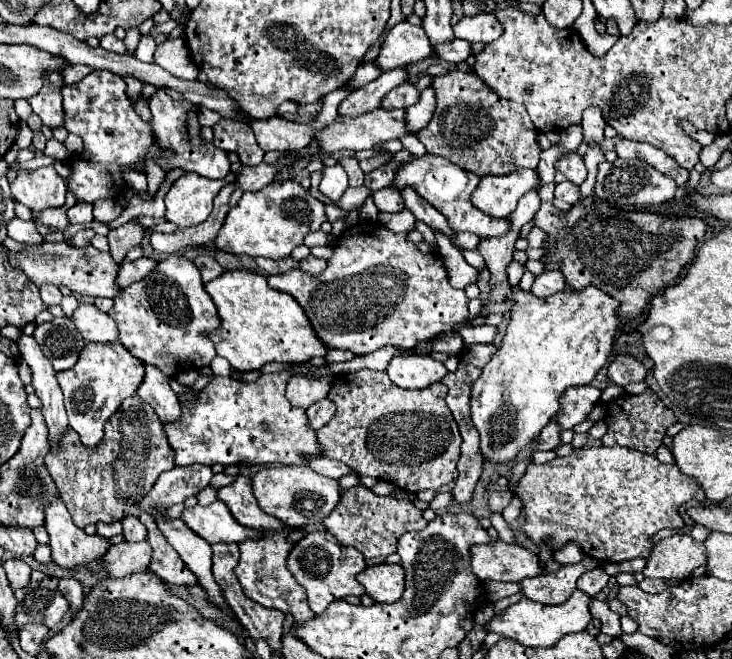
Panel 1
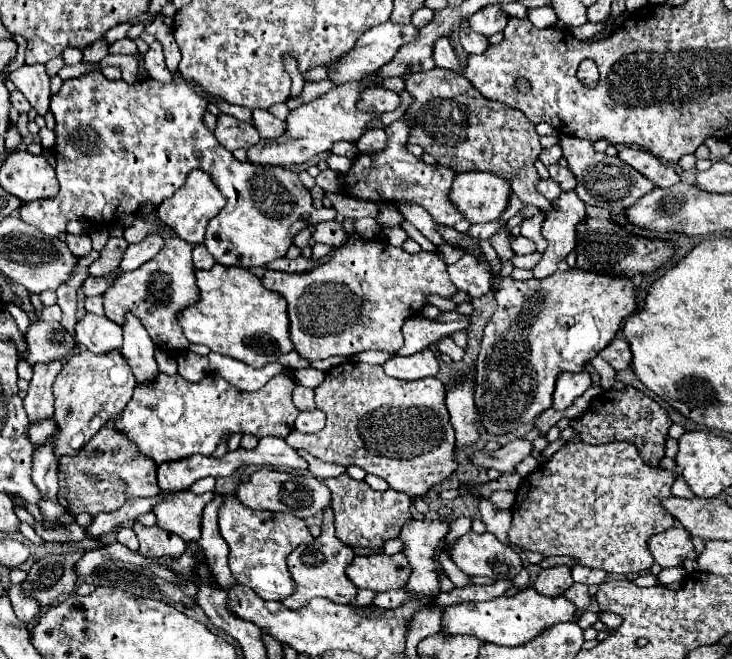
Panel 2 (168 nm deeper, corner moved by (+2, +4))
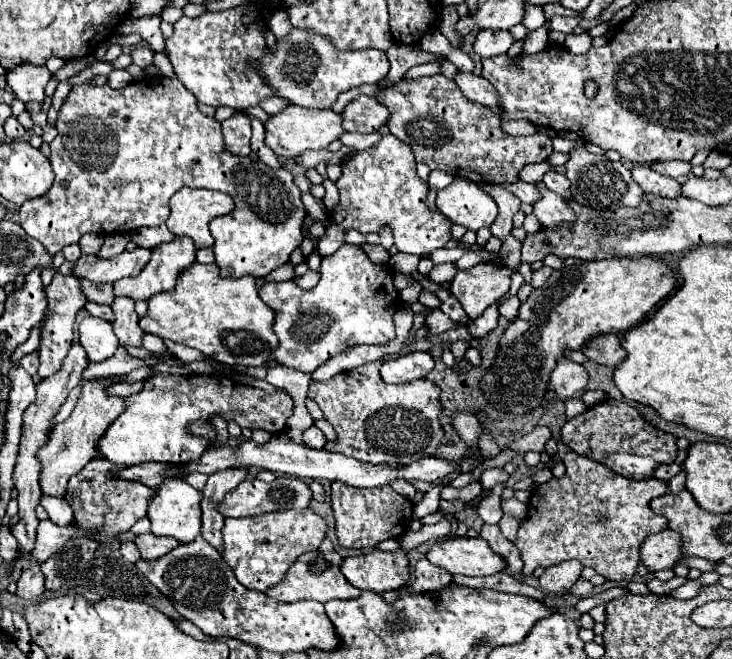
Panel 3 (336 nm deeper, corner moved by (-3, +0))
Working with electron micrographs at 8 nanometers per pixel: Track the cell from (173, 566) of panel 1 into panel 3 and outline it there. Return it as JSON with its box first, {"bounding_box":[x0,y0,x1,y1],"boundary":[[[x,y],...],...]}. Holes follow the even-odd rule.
{"bounding_box":[136,534,180,560],"boundary":[[[142,534],[142,536],[136,536],[136,546],[142,554],[142,558],[146,560],[154,560],[154,558],[160,558],[164,554],[168,554],[170,550],[174,550],[176,546],[180,546],[178,540],[172,540],[168,536],[154,536],[154,534]]]}

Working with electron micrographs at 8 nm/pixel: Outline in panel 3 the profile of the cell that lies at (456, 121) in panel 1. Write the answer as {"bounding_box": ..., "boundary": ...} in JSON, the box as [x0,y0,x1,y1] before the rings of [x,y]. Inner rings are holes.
{"bounding_box":[376,74,552,184],"boundary":[[[442,74],[400,80],[382,90],[376,100],[390,110],[388,128],[412,148],[416,162],[456,178],[476,180],[480,184],[508,184],[520,180],[520,170],[526,164],[542,162],[552,154],[552,138],[538,132],[532,136],[506,134],[500,116],[488,112],[484,104],[468,100],[456,82]]]}

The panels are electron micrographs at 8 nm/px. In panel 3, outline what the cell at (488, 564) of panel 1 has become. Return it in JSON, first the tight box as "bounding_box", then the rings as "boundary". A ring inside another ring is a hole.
{"bounding_box":[426,538,506,576],"boundary":[[[450,538],[430,548],[426,556],[432,564],[450,574],[492,576],[506,568],[506,560],[492,552],[484,538]]]}

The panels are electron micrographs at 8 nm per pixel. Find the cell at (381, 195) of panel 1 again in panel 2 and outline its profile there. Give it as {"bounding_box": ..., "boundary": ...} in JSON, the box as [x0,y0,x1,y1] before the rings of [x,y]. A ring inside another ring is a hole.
{"bounding_box":[395,202,445,246],"boundary":[[[405,202],[403,204],[395,204],[395,206],[403,214],[403,218],[407,222],[411,222],[429,242],[433,242],[435,246],[445,244],[445,240],[441,240],[443,236],[435,228],[435,222],[431,220],[431,216],[421,206],[417,206],[417,204],[405,204]]]}

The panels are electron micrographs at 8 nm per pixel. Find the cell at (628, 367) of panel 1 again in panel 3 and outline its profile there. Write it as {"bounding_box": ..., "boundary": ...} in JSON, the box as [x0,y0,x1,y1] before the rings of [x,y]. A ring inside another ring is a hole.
{"bounding_box":[582,334,624,368],"boundary":[[[606,334],[606,336],[596,336],[588,348],[582,348],[582,352],[598,362],[598,364],[604,364],[608,368],[616,368],[620,362],[624,362],[624,348],[622,348],[622,342],[616,334]]]}

